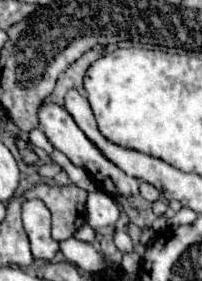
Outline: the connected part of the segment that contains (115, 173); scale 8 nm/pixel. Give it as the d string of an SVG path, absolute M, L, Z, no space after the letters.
M43 101L43 103L39 105L37 117L39 117L39 125L43 127L47 139L51 141L51 145L53 145L55 149L63 151L63 153L71 159L73 165L85 169L85 171L93 177L93 181L97 183L99 189L105 189L105 191L107 191L109 195L113 195L113 197L117 197L117 195L127 197L127 195L135 195L135 193L139 191L139 179L127 177L119 167L115 167L115 165L85 137L85 133L77 127L77 123L73 121L73 117L71 117L63 107L59 107L59 105L51 103L51 101Z

